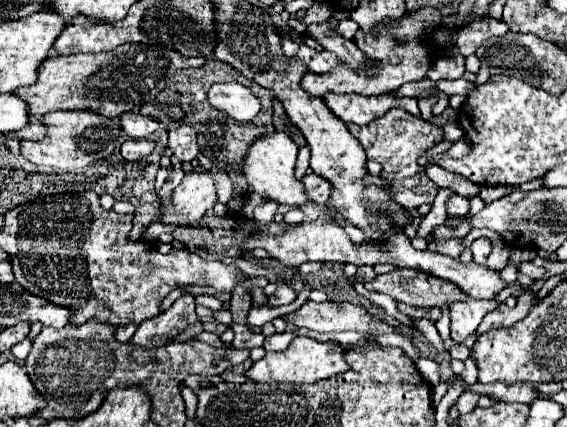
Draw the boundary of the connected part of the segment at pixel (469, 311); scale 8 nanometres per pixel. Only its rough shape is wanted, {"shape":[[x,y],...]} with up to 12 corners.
{"shape":[[468,299],[448,305],[450,331],[462,343],[496,309],[496,301]]}

